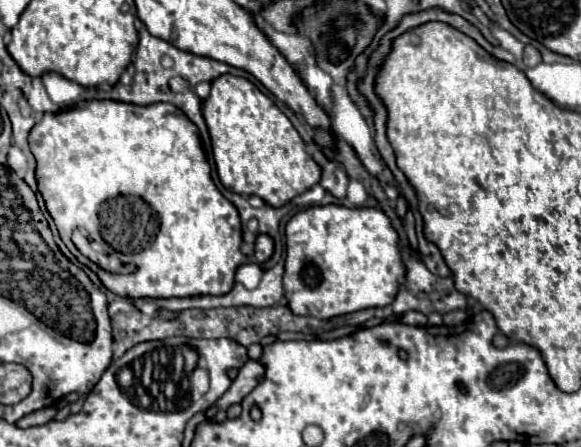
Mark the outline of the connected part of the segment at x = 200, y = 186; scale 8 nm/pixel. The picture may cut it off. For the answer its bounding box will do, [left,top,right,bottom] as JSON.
[28,100,274,300]

